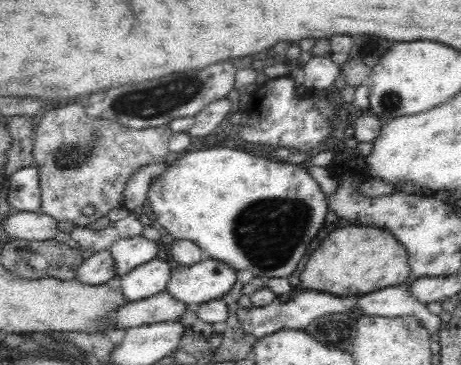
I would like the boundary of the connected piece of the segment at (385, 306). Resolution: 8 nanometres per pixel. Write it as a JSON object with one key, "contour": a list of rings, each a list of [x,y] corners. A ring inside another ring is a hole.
{"contour":[[[411,276],[409,281],[401,287],[381,289],[357,297],[356,308],[358,314],[389,318],[403,315],[417,316],[425,329],[429,330],[430,335],[437,339],[443,324],[440,317],[429,313],[426,305],[416,303],[416,300],[411,296],[409,289],[413,281],[414,278]]]}

